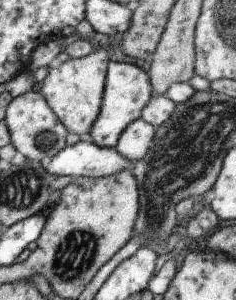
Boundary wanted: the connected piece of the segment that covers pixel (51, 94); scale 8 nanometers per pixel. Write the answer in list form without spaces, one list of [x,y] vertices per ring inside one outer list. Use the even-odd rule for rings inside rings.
[[[120,34],[114,38],[109,38],[109,47],[100,49],[98,52],[90,52],[87,56],[78,59],[68,59],[68,61],[52,67],[43,79],[39,92],[44,96],[48,107],[54,115],[63,123],[68,133],[76,133],[80,139],[86,139],[93,121],[99,114],[101,106],[103,87],[105,84],[105,71],[109,60],[106,50],[119,47]]]

